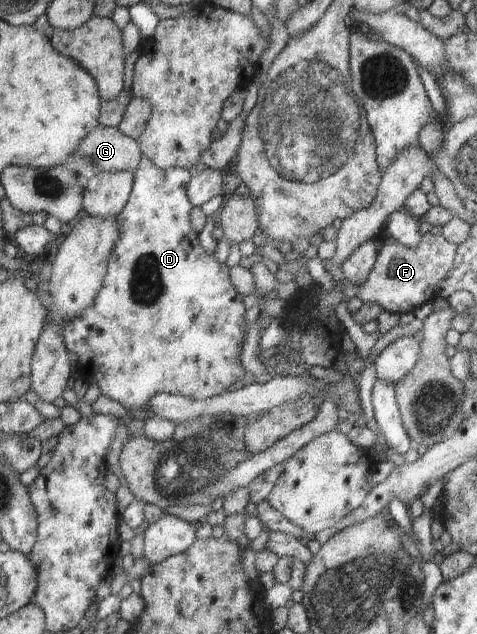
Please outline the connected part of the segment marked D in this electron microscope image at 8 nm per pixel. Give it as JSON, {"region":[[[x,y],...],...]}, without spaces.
{"region":[[[141,156],[139,166],[137,166],[137,170],[133,174],[131,196],[121,214],[116,218],[119,225],[119,237],[108,261],[103,288],[97,292],[97,298],[93,302],[93,306],[89,306],[81,318],[75,318],[71,324],[62,328],[65,347],[69,352],[72,351],[79,357],[77,370],[81,372],[80,375],[84,377],[85,382],[89,385],[96,384],[101,395],[109,396],[109,399],[120,403],[129,412],[131,409],[134,411],[147,410],[149,408],[147,402],[155,394],[180,395],[186,398],[195,398],[195,400],[212,398],[213,396],[224,394],[230,386],[248,378],[240,362],[242,355],[241,340],[243,340],[245,332],[246,309],[243,304],[244,297],[237,293],[231,283],[231,278],[229,277],[230,268],[205,253],[199,242],[198,235],[191,226],[190,215],[194,207],[187,197],[187,190],[189,190],[193,173],[180,167],[163,170],[157,168],[147,156]]]}

